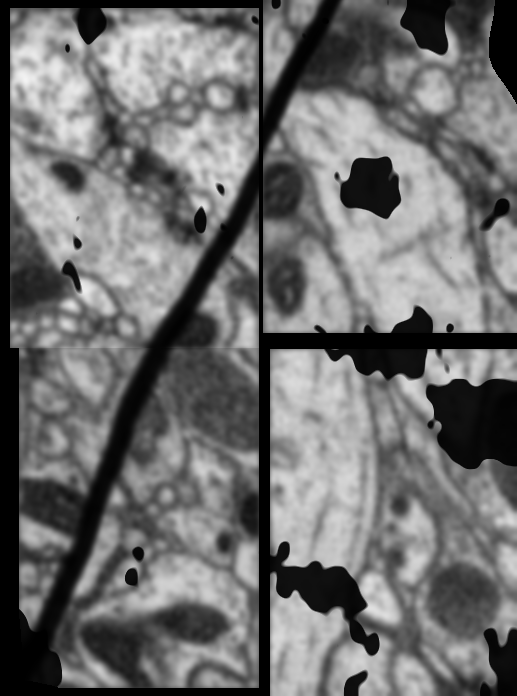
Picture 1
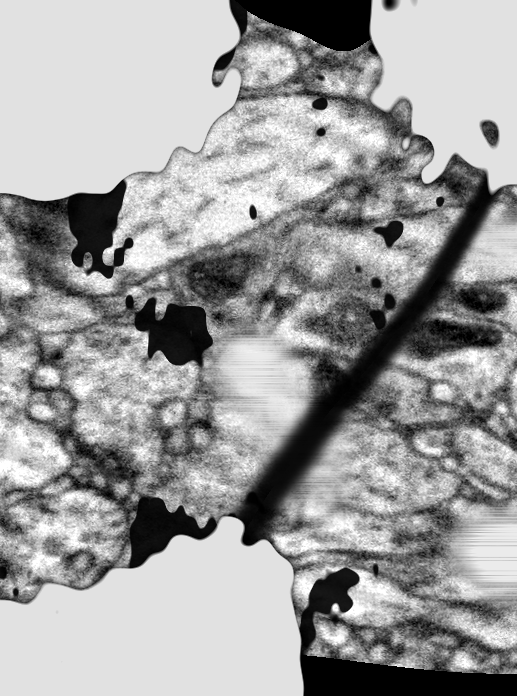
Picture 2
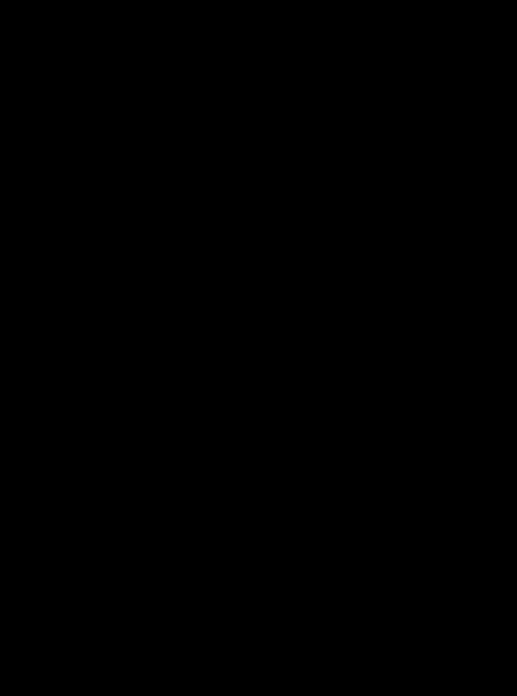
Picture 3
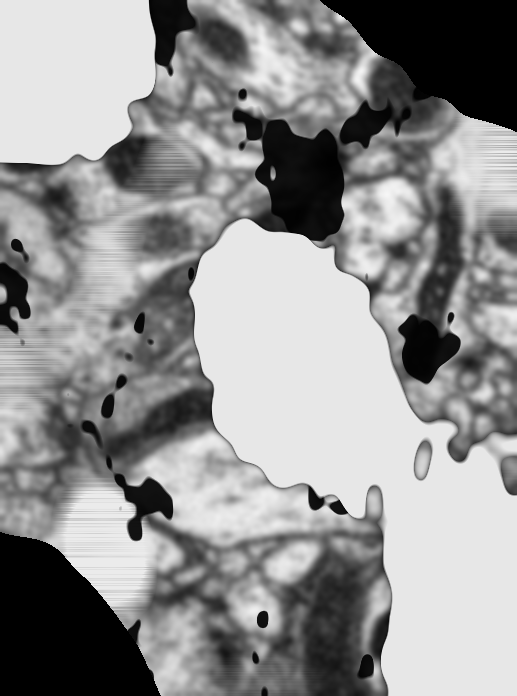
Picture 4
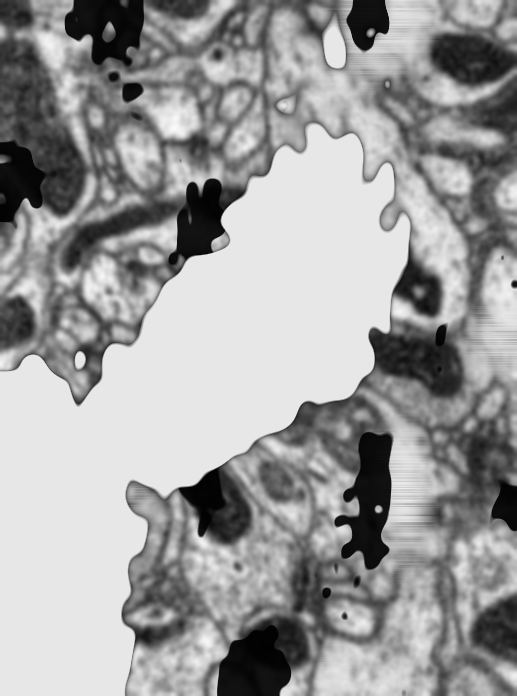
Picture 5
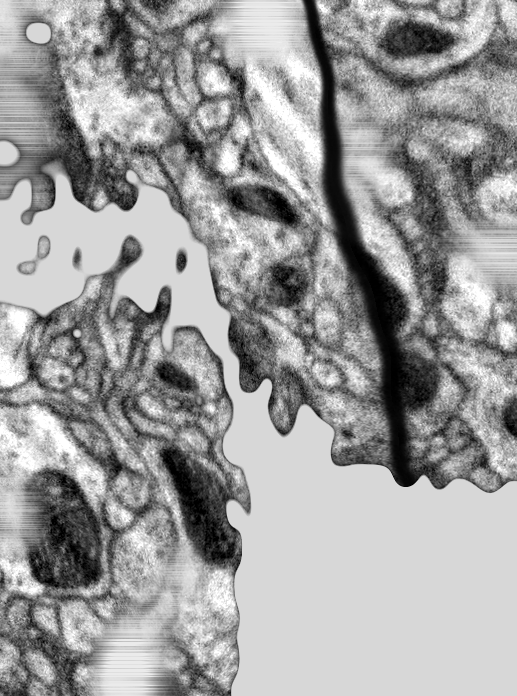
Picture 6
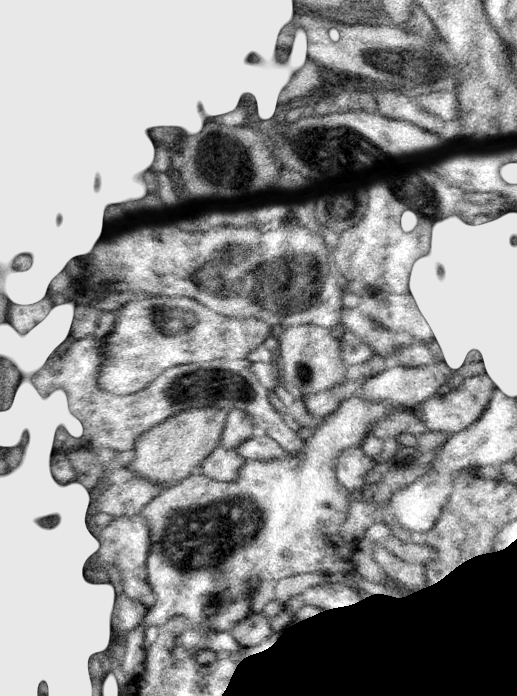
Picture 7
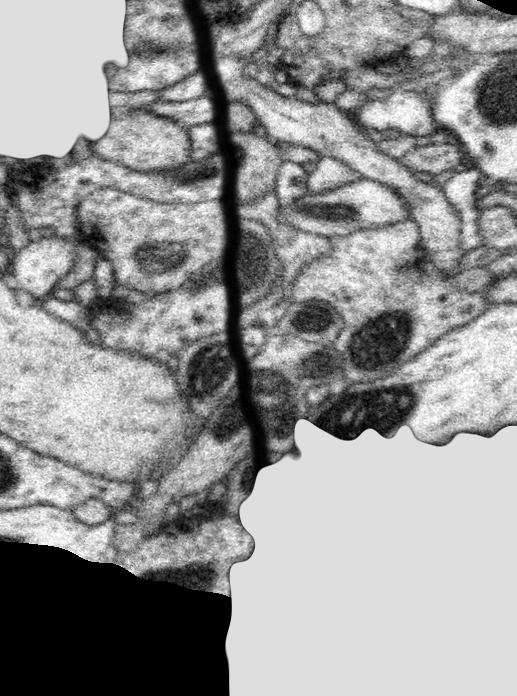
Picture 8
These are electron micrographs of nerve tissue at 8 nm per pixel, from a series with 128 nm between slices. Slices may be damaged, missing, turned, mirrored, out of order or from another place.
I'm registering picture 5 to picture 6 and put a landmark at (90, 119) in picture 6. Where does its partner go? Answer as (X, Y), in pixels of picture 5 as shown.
(84, 109)

